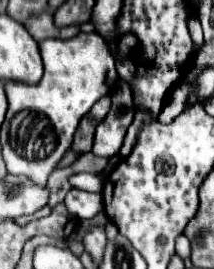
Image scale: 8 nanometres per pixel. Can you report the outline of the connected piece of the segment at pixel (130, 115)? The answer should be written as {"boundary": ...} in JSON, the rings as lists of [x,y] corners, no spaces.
{"boundary":[[[118,81],[112,91],[112,107],[108,115],[98,123],[92,153],[98,157],[114,157],[118,155],[126,131],[134,119],[134,101],[132,91],[126,81]]]}

